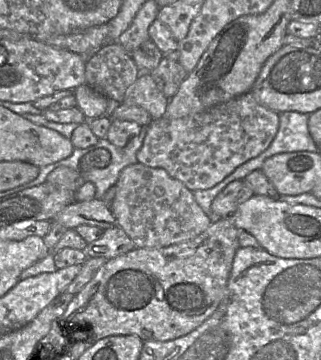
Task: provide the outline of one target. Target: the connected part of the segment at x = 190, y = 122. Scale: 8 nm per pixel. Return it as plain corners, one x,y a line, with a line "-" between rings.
247,92
204,112
177,119
152,119
137,152
139,163
164,169
171,177
181,181
189,190
206,190
225,179
238,166
265,151
279,128
279,113
263,106
253,92

